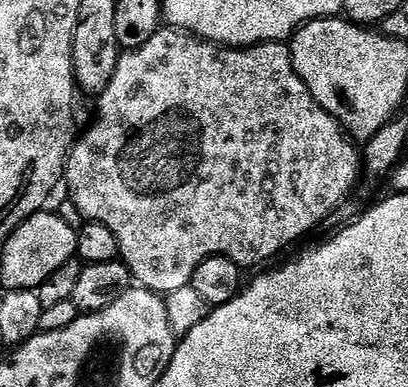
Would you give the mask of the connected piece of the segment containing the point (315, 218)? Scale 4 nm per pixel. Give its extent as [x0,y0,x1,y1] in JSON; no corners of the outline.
[64,29,362,297]

